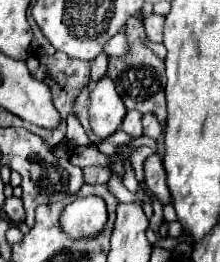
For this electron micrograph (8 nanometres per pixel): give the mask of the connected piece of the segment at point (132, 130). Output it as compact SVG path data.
M128 111L126 119L122 121L122 131L126 131L132 137L140 137L142 135L142 123L140 123L140 113L138 111Z

